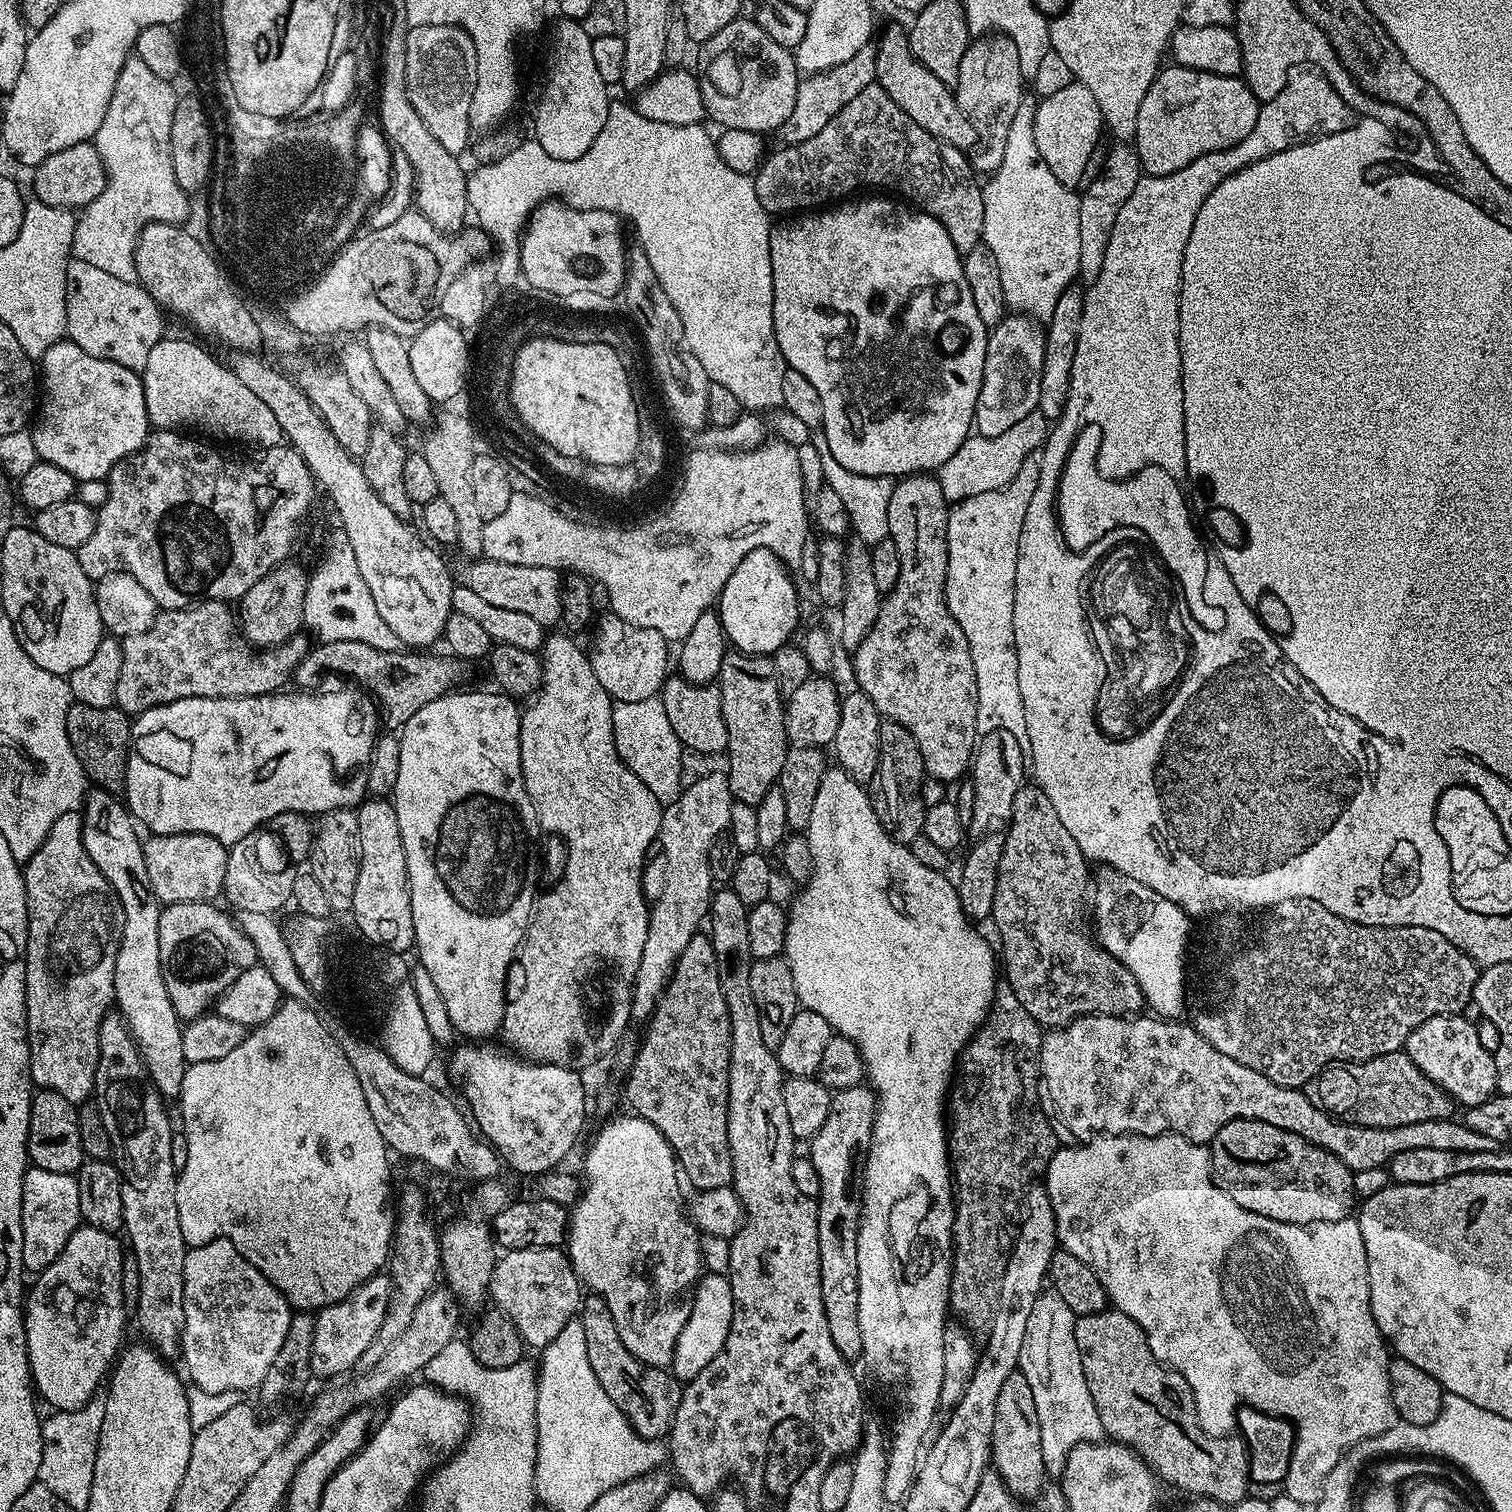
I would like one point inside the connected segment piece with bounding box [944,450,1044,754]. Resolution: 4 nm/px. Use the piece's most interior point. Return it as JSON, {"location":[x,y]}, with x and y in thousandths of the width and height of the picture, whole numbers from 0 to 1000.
{"location":[650,351]}

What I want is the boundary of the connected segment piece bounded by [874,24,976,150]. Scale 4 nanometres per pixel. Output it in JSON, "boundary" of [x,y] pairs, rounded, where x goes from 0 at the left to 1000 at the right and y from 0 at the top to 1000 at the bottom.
{"boundary":[[[586,17],[581,26],[581,24],[578,29],[579,55],[582,56],[583,60],[586,60],[586,62],[589,62],[589,65],[591,65],[591,67],[594,67],[594,70],[597,70],[597,73],[599,73],[599,75],[602,75],[602,78],[604,78],[604,81],[607,81],[607,83],[621,93],[622,96],[636,99],[645,98],[644,83],[642,83],[639,75],[634,70],[632,60],[628,56],[620,54],[620,52],[618,52],[618,49],[615,49],[615,46],[612,46],[607,38],[604,38],[599,17]]]}

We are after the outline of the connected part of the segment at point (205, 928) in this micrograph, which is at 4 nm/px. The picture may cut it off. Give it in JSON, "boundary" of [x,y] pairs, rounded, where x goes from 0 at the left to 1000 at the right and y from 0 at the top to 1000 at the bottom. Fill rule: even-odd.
{"boundary":[[[120,595],[118,598],[112,598],[106,600],[106,606],[104,607],[104,631],[107,631],[107,647],[110,649],[110,655],[112,657],[112,663],[115,663],[115,668],[119,671],[120,675],[130,675],[132,672],[136,671],[146,661],[146,658],[151,653],[152,651],[157,647],[157,644],[160,644],[164,640],[167,640],[171,636],[169,634],[169,629],[165,623],[165,620],[163,620],[163,618],[147,603],[144,599],[140,597],[134,595]]]}

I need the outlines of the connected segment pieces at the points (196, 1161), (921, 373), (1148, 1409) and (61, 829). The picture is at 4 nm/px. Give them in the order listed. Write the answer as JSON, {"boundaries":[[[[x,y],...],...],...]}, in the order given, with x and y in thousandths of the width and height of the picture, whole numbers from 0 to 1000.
{"boundaries":[[[[188,661],[178,675],[166,681],[152,697],[142,700],[142,702],[124,704],[120,713],[120,721],[118,726],[119,741],[122,743],[120,751],[124,753],[126,761],[123,771],[118,773],[116,778],[118,792],[118,808],[120,808],[120,819],[125,825],[130,825],[136,821],[151,820],[177,847],[189,858],[196,866],[211,866],[221,861],[228,860],[241,847],[252,841],[257,835],[259,815],[262,814],[261,804],[261,786],[259,788],[259,772],[257,771],[258,760],[250,749],[245,738],[239,716],[231,705],[226,692],[219,686],[218,678],[212,675],[208,666],[198,664],[196,661]]],[[[577,128],[575,132],[558,134],[556,138],[548,137],[536,142],[526,142],[519,144],[517,148],[511,148],[509,152],[509,179],[512,189],[512,221],[515,226],[516,238],[538,255],[544,263],[544,285],[552,303],[565,311],[565,313],[597,316],[606,313],[616,313],[641,290],[646,276],[647,258],[649,258],[649,247],[652,242],[652,229],[655,218],[651,215],[644,203],[644,194],[639,187],[636,167],[628,160],[628,155],[615,142],[609,140],[600,134],[592,135],[584,132],[584,129]]],[[[737,866],[713,870],[710,877],[710,888],[713,888],[716,909],[718,909],[718,917],[721,919],[721,925],[724,925],[726,938],[729,938],[731,950],[749,958],[771,982],[776,981],[786,987],[786,990],[805,992],[806,995],[817,996],[825,989],[827,978],[824,955],[819,949],[801,950],[795,946],[795,943],[792,943],[790,922],[784,911],[763,898],[758,888],[758,882],[753,874]]],[[[53,537],[41,538],[36,546],[33,546],[33,552],[30,552],[30,557],[25,560],[25,562],[20,567],[19,571],[15,572],[16,585],[17,586],[17,594],[19,595],[19,622],[16,629],[16,638],[17,639],[17,671],[19,671],[19,691],[20,696],[20,708],[21,716],[24,720],[38,722],[44,726],[44,729],[51,731],[56,729],[63,723],[63,708],[66,704],[66,679],[67,673],[72,671],[75,666],[77,658],[75,657],[75,636],[78,636],[78,626],[81,623],[81,597],[78,597],[78,591],[70,583],[67,575],[62,573],[60,565],[57,565],[56,559],[56,540]]]]}

